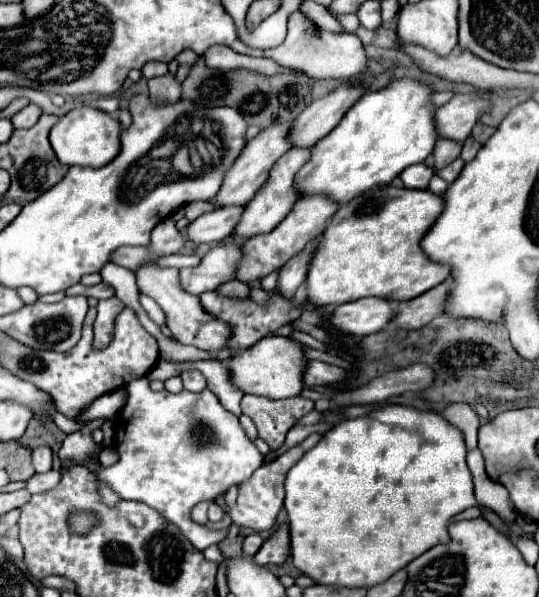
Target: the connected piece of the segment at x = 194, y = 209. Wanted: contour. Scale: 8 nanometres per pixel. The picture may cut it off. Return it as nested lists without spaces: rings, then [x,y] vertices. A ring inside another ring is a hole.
[[[197,201],[197,203],[189,203],[185,205],[185,211],[187,211],[187,218],[190,221],[195,220],[200,215],[213,211],[217,205],[213,201]]]

